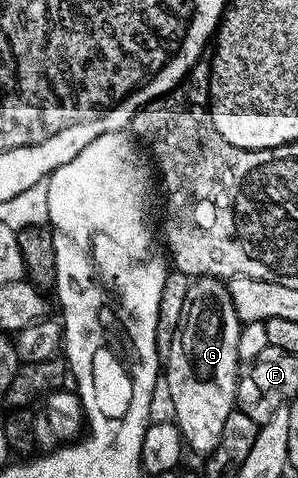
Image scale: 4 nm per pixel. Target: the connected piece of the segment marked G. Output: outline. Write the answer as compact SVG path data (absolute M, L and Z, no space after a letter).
M199 276L192 281L185 308L177 332L171 341L171 348L165 356L165 382L167 394L171 397L171 406L175 409L173 421L183 433L186 449L200 456L206 456L217 448L221 440L221 428L232 410L236 409L235 392L239 389L241 363L237 352L237 340L240 328L239 314L230 300L228 287L220 279L212 276Z

